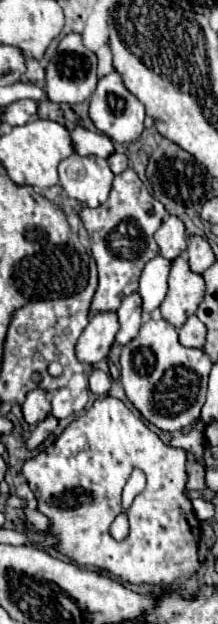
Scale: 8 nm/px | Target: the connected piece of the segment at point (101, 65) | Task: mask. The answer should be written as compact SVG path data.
M104 44L104 46L96 52L96 56L98 56L98 76L102 78L102 76L106 76L106 74L110 74L110 72L114 70L114 66L112 66L112 52L110 52L110 46Z

